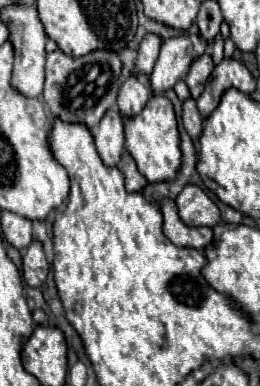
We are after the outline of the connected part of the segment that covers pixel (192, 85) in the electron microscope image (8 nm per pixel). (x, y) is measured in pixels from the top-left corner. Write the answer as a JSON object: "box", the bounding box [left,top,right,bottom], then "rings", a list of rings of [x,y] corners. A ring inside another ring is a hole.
{"box":[185,54,215,100],"rings":[[[203,54],[203,56],[199,56],[199,58],[193,62],[193,66],[191,66],[191,70],[189,70],[187,78],[185,78],[185,84],[189,86],[191,96],[193,96],[195,100],[197,100],[197,96],[201,96],[201,92],[203,92],[203,88],[205,88],[205,82],[209,80],[213,68],[215,68],[215,64],[213,64],[213,60],[211,60],[209,54]]]}

